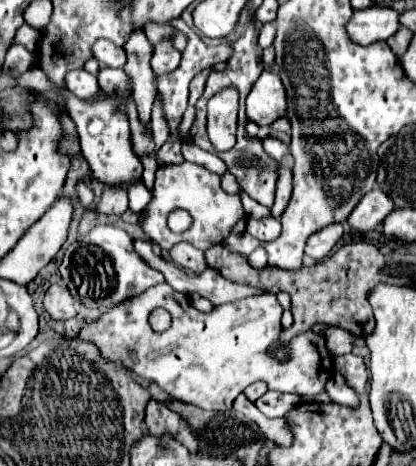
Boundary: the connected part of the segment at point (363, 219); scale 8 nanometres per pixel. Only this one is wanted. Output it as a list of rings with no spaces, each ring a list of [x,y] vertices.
[[[374,188],[372,192],[368,192],[362,202],[358,202],[358,206],[352,210],[350,218],[346,220],[350,224],[350,228],[358,230],[358,232],[368,232],[374,230],[376,226],[382,224],[382,220],[394,210],[394,204],[390,202],[390,198]]]

